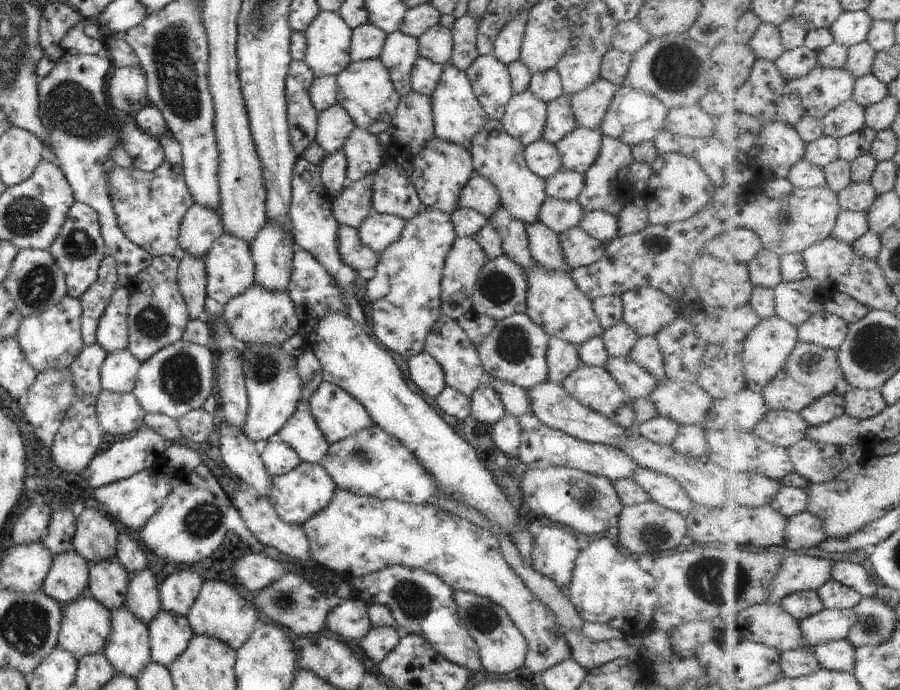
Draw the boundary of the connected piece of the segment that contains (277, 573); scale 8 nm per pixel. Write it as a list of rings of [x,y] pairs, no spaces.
[[[251,552],[231,562],[231,574],[235,570],[234,580],[247,592],[257,592],[268,584],[274,583],[283,573],[283,566],[266,557],[262,552]]]

